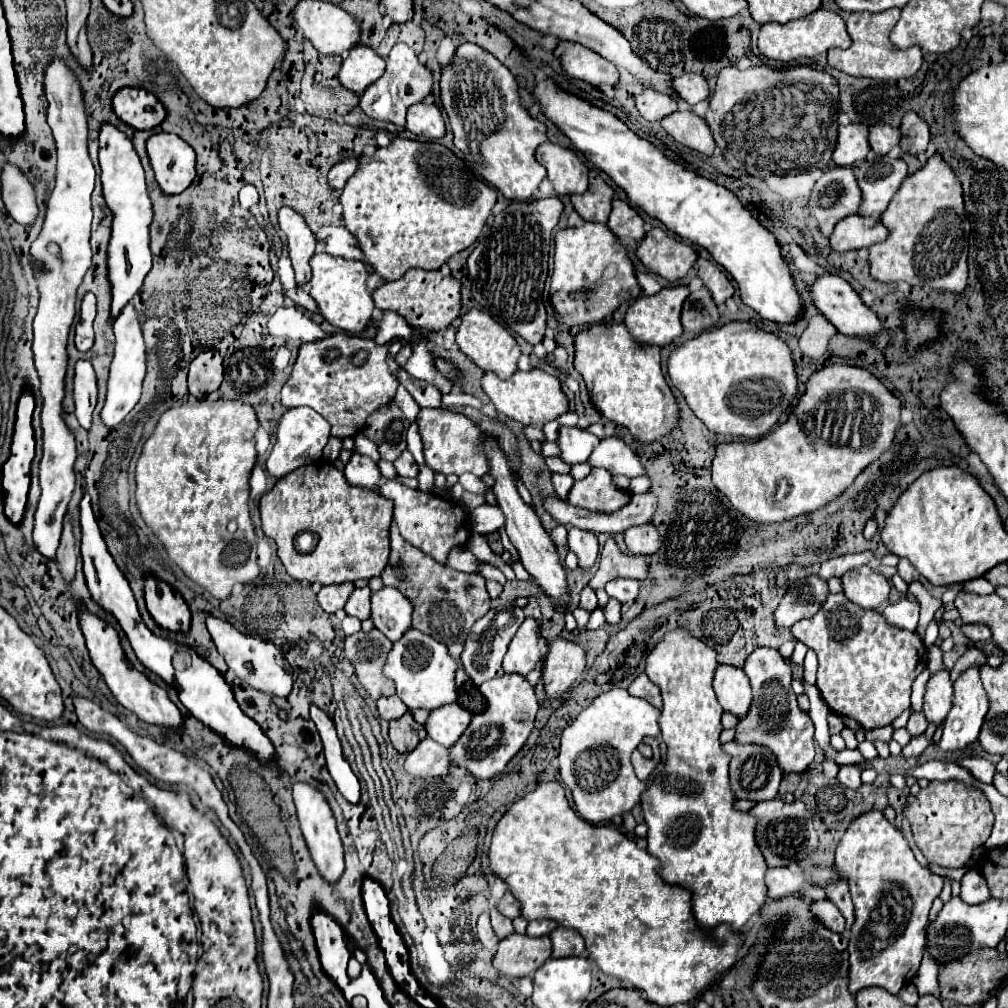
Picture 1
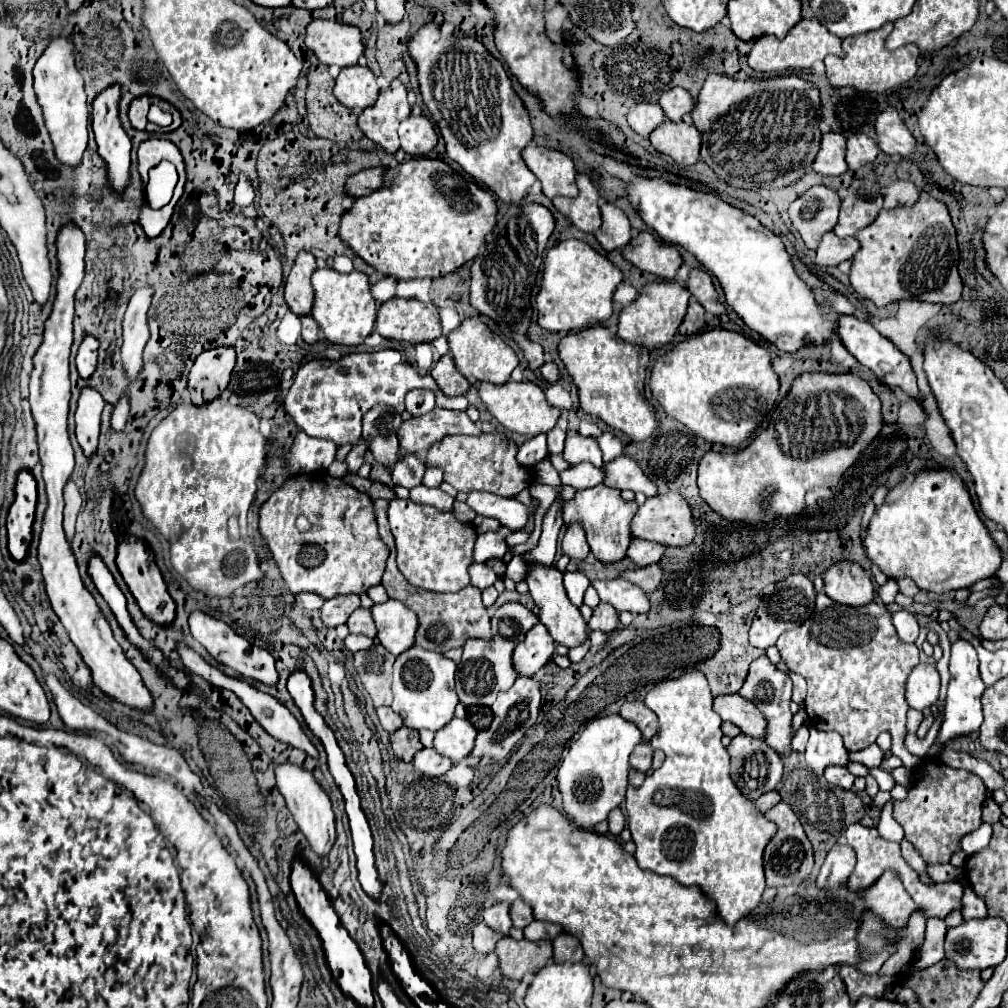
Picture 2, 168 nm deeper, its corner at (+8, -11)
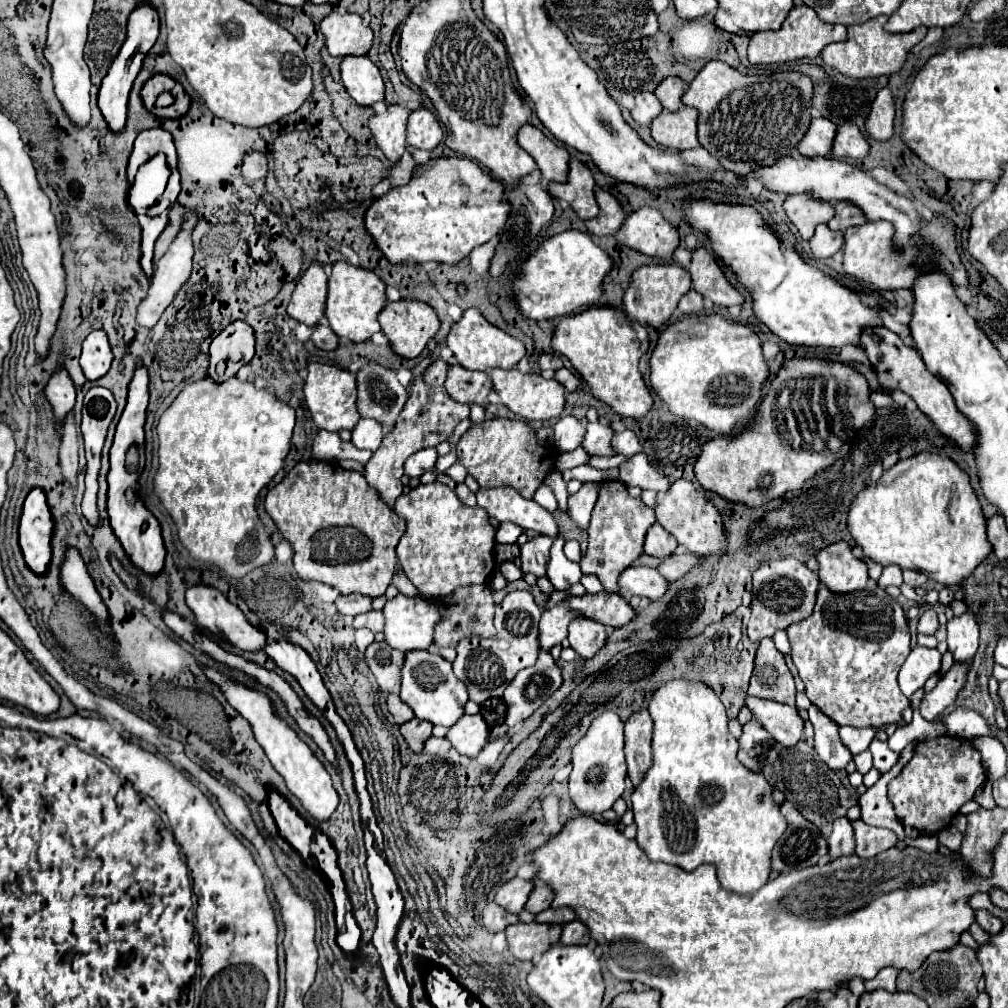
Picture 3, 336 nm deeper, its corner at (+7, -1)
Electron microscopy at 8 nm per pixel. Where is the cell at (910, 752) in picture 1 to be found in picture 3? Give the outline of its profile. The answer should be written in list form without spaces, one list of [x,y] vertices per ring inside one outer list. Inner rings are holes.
[[[953,664],[953,668],[937,682],[937,686],[923,696],[923,700],[921,700],[921,716],[925,720],[935,720],[937,716],[943,714],[943,710],[947,710],[953,704],[957,692],[965,684],[967,672],[969,672],[967,666]]]

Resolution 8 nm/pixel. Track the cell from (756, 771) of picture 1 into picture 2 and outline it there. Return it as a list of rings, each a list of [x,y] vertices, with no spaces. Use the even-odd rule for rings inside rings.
[[[740,734],[732,740],[728,752],[732,756],[730,776],[750,800],[774,790],[780,782],[782,758],[764,740]]]

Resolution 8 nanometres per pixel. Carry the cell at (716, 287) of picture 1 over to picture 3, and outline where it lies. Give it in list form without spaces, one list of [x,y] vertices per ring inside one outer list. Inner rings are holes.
[[[705,248],[693,252],[693,260],[689,266],[689,274],[693,280],[693,288],[709,298],[717,306],[735,306],[743,304],[743,296],[725,280],[715,256]]]

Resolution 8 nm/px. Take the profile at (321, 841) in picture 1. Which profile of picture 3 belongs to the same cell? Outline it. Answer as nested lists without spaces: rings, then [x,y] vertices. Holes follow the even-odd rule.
[[[207,668],[205,674],[209,676],[209,680],[213,680],[223,692],[225,692],[225,698],[229,700],[229,704],[243,716],[249,720],[249,724],[253,726],[253,732],[255,732],[255,738],[257,742],[263,746],[267,758],[271,760],[273,768],[281,774],[281,778],[285,780],[287,788],[291,790],[293,796],[299,798],[299,802],[303,804],[303,808],[317,820],[317,822],[325,822],[331,818],[331,814],[337,810],[337,804],[339,804],[339,794],[335,792],[333,788],[333,782],[331,782],[331,776],[327,774],[325,766],[315,758],[315,754],[311,752],[311,748],[299,740],[299,736],[283,722],[275,716],[273,712],[273,706],[269,702],[269,698],[265,694],[257,694],[233,680],[229,680],[227,676],[223,676],[221,672],[213,670],[213,668]]]

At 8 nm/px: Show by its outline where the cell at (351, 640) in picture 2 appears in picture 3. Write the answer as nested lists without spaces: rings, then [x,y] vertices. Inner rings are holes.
[[[361,628],[361,630],[355,632],[355,642],[357,642],[357,648],[359,648],[361,652],[365,652],[365,648],[367,648],[373,640],[375,640],[375,636],[373,636],[373,632],[367,630],[367,628]]]

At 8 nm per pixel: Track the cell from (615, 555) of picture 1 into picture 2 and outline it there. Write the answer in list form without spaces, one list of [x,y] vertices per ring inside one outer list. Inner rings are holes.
[[[658,564],[654,566],[646,566],[646,568],[634,568],[634,570],[628,570],[622,574],[622,578],[626,578],[628,582],[634,582],[638,584],[644,592],[654,592],[658,586],[660,586],[660,580],[662,580],[664,572]]]

